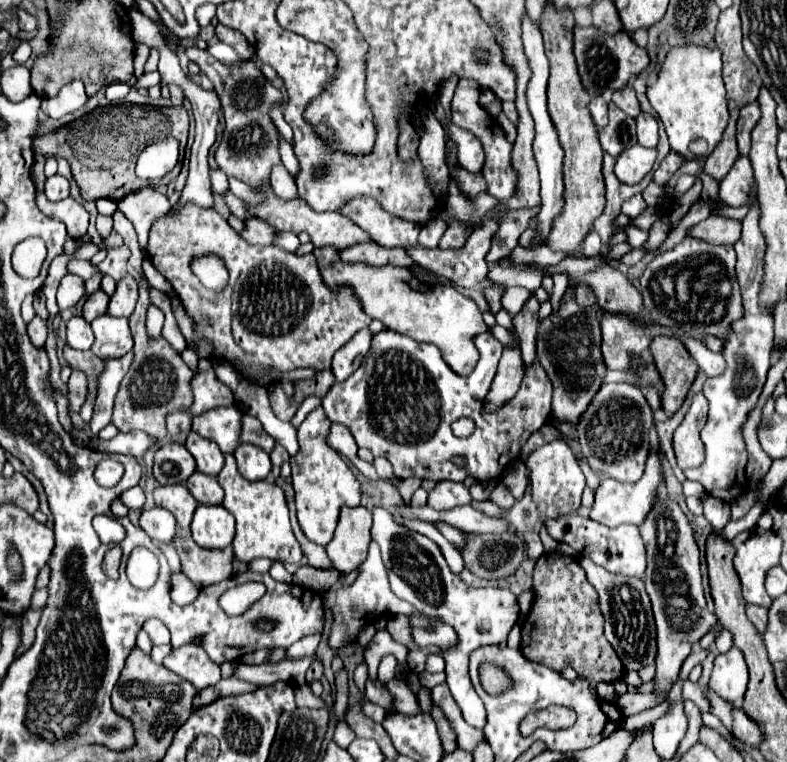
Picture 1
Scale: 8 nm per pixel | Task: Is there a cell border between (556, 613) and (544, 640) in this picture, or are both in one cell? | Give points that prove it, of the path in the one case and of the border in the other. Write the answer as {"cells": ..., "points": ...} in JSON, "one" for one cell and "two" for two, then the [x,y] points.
{"cells":"one","points":[[551,623]]}

